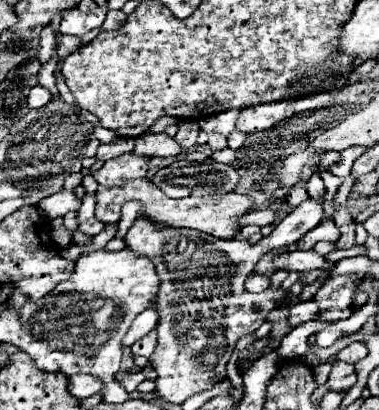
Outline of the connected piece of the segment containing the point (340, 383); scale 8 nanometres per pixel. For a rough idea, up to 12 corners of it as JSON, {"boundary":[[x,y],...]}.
{"boundary":[[333,363],[329,389],[349,389],[357,381],[355,365]]}

